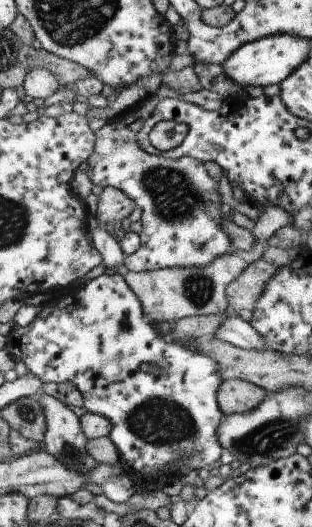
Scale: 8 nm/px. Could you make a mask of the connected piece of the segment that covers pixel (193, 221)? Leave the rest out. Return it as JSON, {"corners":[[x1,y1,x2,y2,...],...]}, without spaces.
{"corners":[[162,85,161,88,153,95,148,96,141,104,127,109,118,117,113,118,102,129,95,132,97,142,94,153,90,156,85,168,92,179,93,183,102,188,114,186,121,188,132,199,137,200,137,207,141,208,143,230,140,235,142,238,142,247,132,255,125,256,125,270,135,272,144,270,161,270,169,267,202,267,212,263,215,259,235,251,231,237,223,228,229,215,220,212,220,193,218,193,218,181,214,181,208,171,204,169,204,162,192,156,173,160,165,158,162,155,149,154,144,151,138,143,138,132,144,127,144,122,154,113,158,104,166,98,183,99,191,104,203,107,208,111,218,111,222,109,225,100,222,95,213,90,200,90,192,93,178,93,168,86]]}

